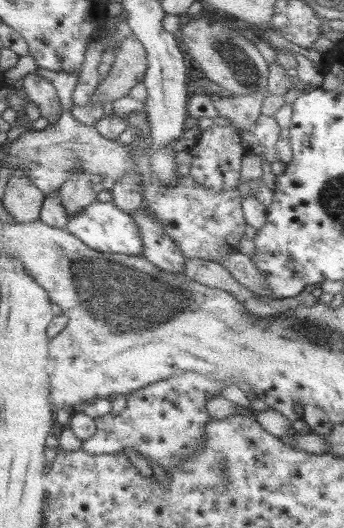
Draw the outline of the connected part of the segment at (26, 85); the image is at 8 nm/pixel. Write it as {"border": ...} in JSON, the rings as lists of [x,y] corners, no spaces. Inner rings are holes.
{"border":[[[29,73],[20,81],[21,87],[29,99],[38,105],[41,116],[47,118],[48,126],[53,126],[60,121],[62,105],[58,99],[56,87],[36,73]]]}

